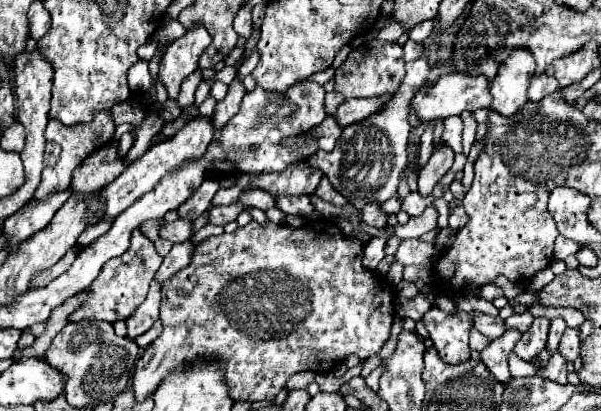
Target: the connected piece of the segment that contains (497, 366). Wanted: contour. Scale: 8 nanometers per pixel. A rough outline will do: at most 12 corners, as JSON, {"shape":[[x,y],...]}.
{"shape":[[509,330],[481,350],[501,383],[511,380],[508,355],[521,332]]}

